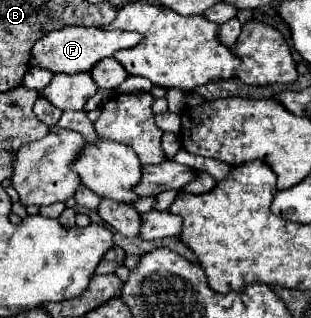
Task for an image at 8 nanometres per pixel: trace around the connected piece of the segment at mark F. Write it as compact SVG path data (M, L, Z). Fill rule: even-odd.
M62 27L46 33L42 39L34 43L30 65L48 69L50 73L82 73L82 71L90 71L100 59L114 57L116 51L128 49L138 43L140 43L138 33L108 31L100 27Z

